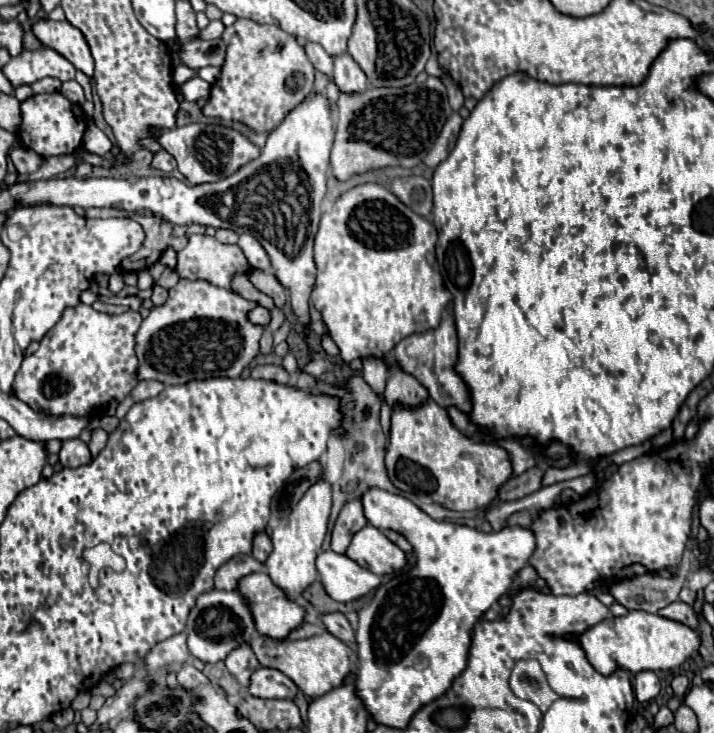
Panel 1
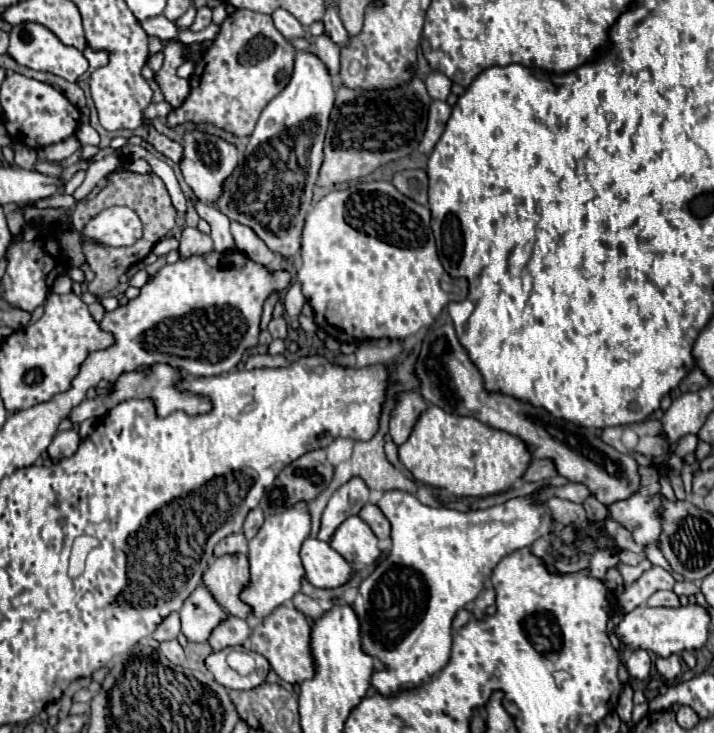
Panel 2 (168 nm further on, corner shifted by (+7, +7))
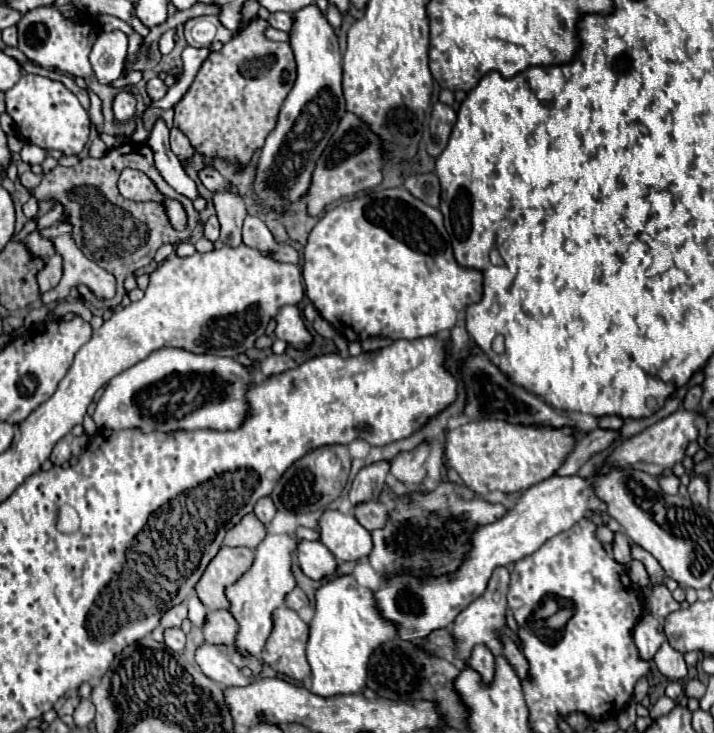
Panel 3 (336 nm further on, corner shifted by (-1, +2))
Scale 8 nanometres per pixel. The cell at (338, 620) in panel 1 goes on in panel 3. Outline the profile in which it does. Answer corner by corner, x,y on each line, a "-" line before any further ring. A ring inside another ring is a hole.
296,586
290,594
286,594
286,602
284,602
288,608
292,610
300,610
302,606
308,606
308,598
304,596
304,592

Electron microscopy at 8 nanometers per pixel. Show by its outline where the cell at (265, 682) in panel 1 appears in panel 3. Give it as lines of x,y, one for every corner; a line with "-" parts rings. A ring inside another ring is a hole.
202,644
196,654
196,664
200,670
214,682
222,686
246,686
248,678
242,674
242,668
248,666
254,676
260,674
260,660
240,652
236,646
212,646

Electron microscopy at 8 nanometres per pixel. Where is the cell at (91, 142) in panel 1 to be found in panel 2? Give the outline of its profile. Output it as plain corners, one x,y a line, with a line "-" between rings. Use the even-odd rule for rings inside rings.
70,135
66,141
60,141
60,143
56,143
56,145
48,145
48,147
44,147
44,149
40,149
40,151
38,151
38,157
40,157
40,159
46,159
46,161
58,163
58,161
70,157
70,155
72,155
74,151
78,151
80,147
82,147
80,139
78,139
76,135

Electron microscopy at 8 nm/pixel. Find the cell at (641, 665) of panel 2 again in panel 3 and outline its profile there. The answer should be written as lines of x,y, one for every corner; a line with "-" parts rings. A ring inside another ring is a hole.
646,612
634,628
634,642
640,650
640,656
644,660
652,660
664,640
666,636
662,634
662,622
654,614

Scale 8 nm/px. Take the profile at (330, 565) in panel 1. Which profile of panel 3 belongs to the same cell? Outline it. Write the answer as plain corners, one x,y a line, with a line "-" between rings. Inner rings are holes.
300,540
296,546
296,558
302,572
312,580
330,576
336,570
336,560
322,542

